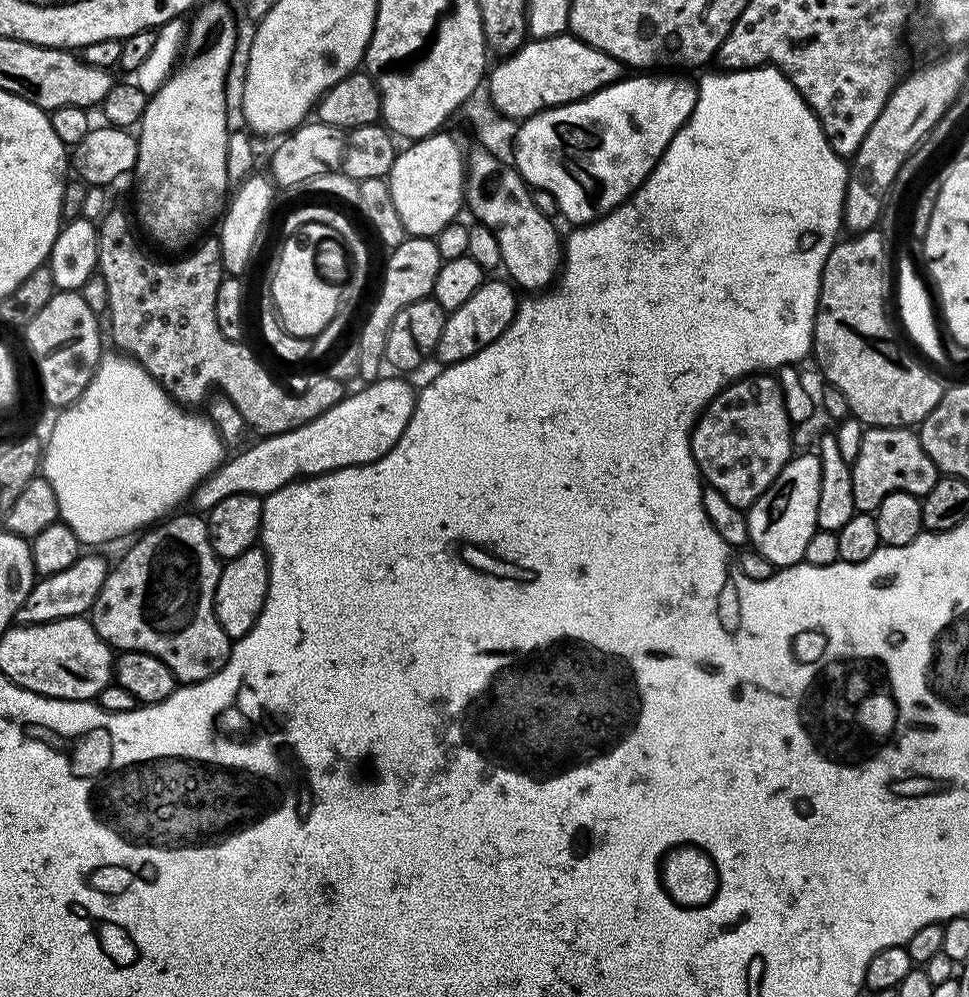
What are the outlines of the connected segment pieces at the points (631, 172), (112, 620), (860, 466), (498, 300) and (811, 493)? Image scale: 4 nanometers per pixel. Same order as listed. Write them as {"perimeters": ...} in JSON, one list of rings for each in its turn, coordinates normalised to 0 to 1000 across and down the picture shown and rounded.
{"perimeters":[[[[652,74],[649,80],[641,78],[604,100],[562,108],[534,127],[538,128],[533,132],[531,172],[550,190],[563,191],[569,204],[578,209],[594,209],[595,226],[618,221],[643,205],[665,184],[702,127],[714,116],[718,108],[719,85],[698,76],[673,75],[677,74]]],[[[206,516],[182,517],[174,517],[154,529],[148,535],[150,538],[118,566],[95,606],[93,621],[97,632],[117,651],[159,656],[159,660],[175,668],[187,687],[203,686],[205,682],[220,678],[235,663],[240,643],[236,642],[221,616],[221,596],[229,563],[215,541],[215,523]]],[[[893,428],[884,458],[877,464],[877,468],[884,514],[903,515],[910,499],[924,493],[953,499],[960,495],[960,491],[964,491],[964,483],[968,480],[966,464],[958,458],[956,451],[951,451],[948,436],[941,429]]],[[[501,280],[499,286],[489,291],[489,295],[479,306],[459,316],[456,339],[452,339],[452,347],[448,354],[449,360],[455,361],[455,366],[472,365],[493,355],[493,351],[518,339],[526,323],[530,323],[535,308],[534,290],[523,280],[520,281]]],[[[818,456],[813,466],[799,479],[799,483],[775,510],[771,511],[772,540],[775,549],[786,560],[795,560],[802,571],[827,565],[832,556],[832,544],[844,533],[844,491],[848,483],[845,456]]]]}

